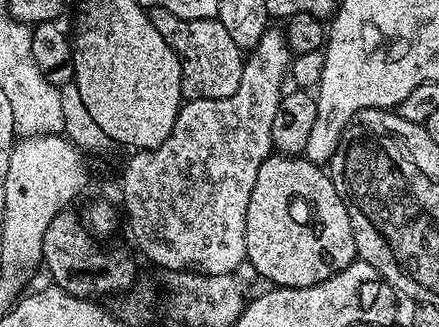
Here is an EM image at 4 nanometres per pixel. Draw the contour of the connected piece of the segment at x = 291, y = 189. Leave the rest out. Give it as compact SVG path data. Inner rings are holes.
M269 155L262 163L262 167L258 167L258 183L254 183L254 195L250 195L250 207L246 207L246 259L256 268L257 278L265 277L266 280L272 281L268 283L281 289L314 287L318 283L330 279L335 273L342 272L347 265L351 265L353 261L357 260L357 257L356 240L348 208L338 195L331 176L321 166L314 164L303 155Z

